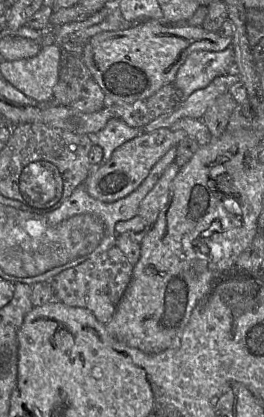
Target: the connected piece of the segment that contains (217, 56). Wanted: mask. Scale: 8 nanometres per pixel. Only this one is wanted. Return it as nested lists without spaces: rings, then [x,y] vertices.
[[[230,45],[222,51],[194,51],[179,67],[173,82],[184,100],[194,91],[206,87],[217,76],[234,73],[234,50]]]

